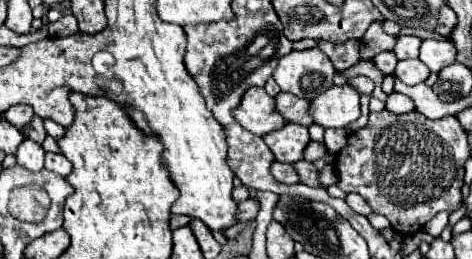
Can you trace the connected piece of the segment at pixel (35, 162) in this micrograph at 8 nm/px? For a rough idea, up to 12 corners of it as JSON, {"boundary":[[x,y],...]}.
{"boundary":[[32,139],[22,141],[16,151],[26,169],[44,167],[44,149]]}

